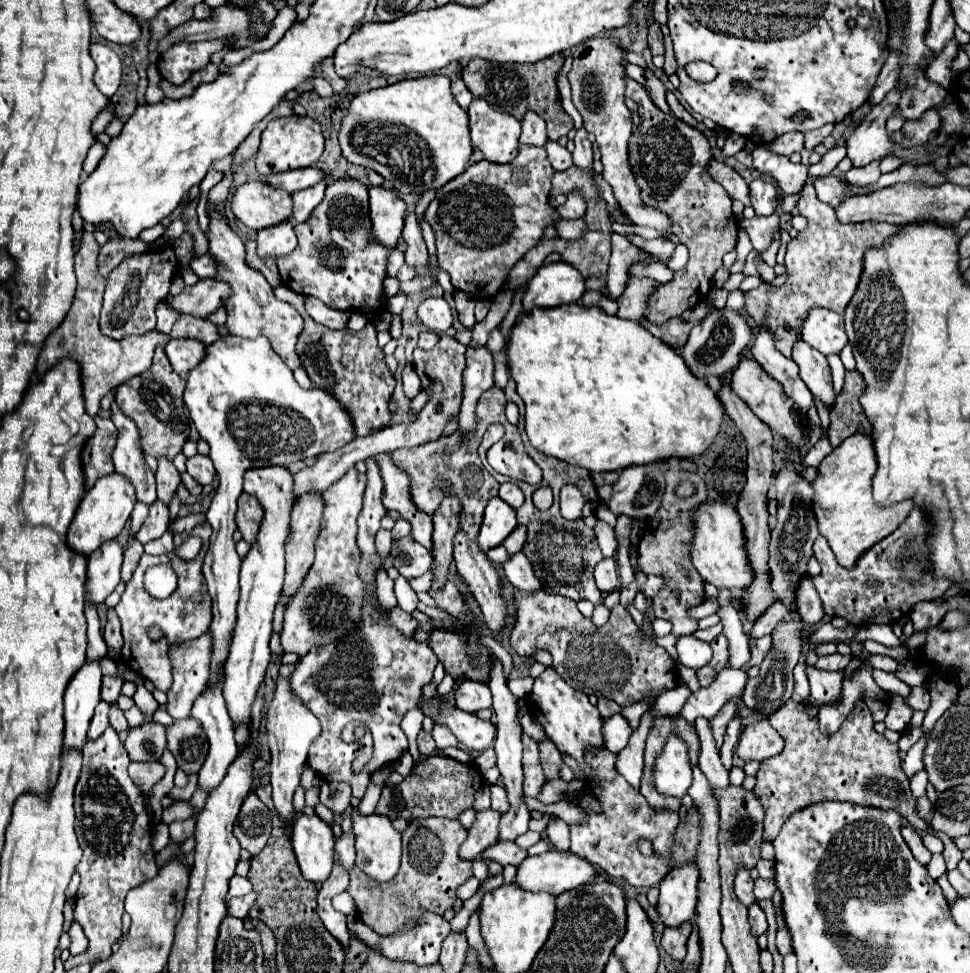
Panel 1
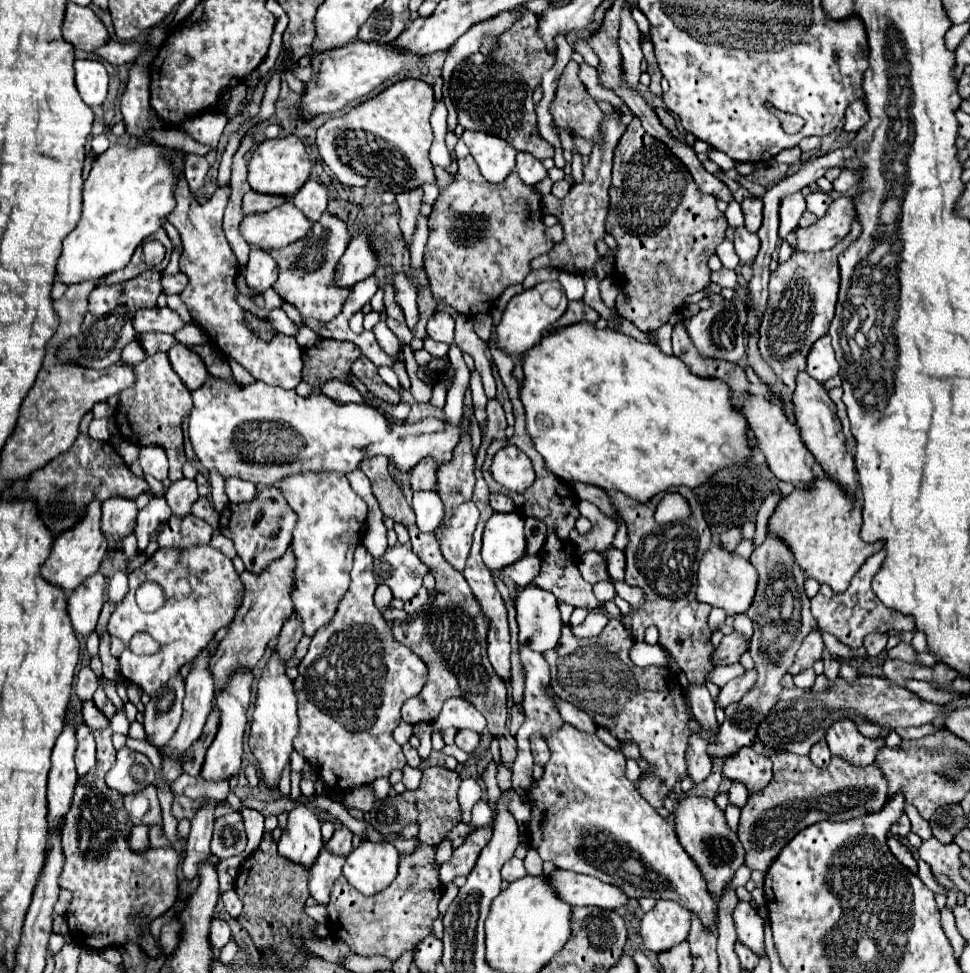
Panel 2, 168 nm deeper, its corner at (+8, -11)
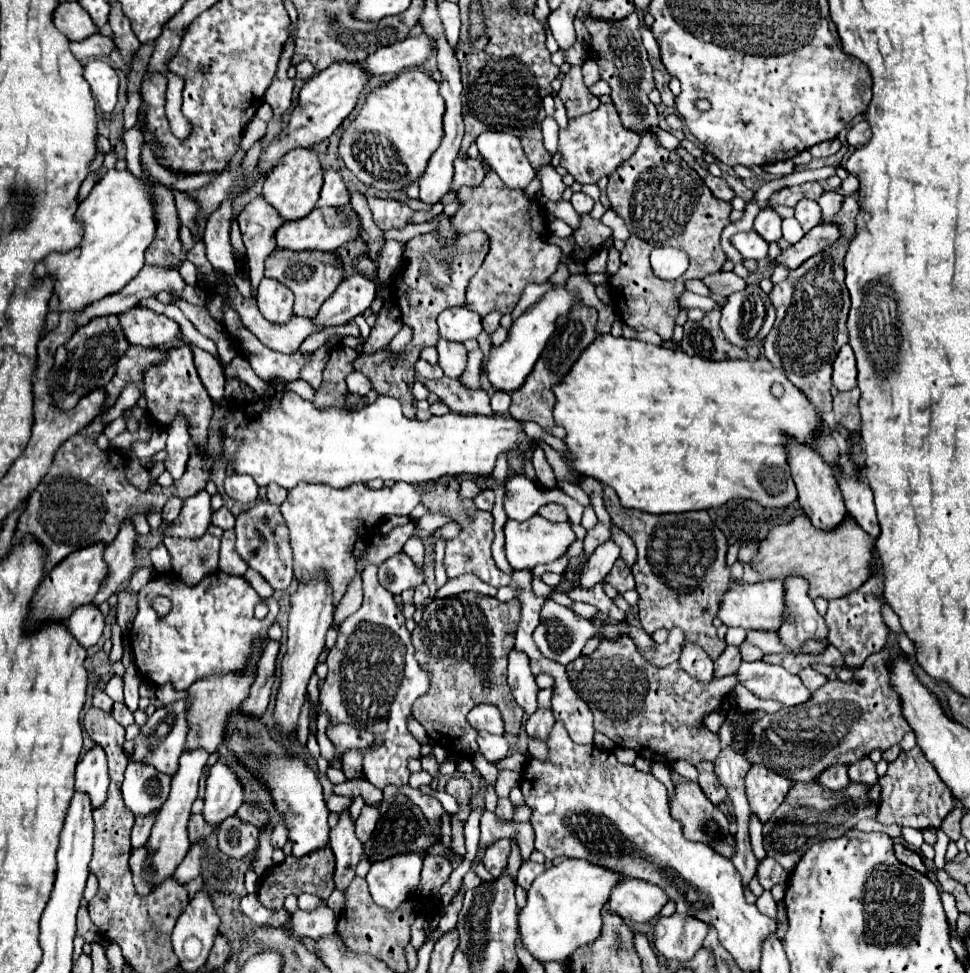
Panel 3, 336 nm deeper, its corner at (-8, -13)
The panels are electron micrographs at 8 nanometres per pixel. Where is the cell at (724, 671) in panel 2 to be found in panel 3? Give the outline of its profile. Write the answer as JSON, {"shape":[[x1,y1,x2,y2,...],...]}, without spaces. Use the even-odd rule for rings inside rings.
{"shape":[[628,636,604,640,596,654,602,658,578,658,566,668,572,688,590,706,598,732,606,734,620,748,636,750,638,756,650,762,672,764,686,760,698,764,702,760,716,760,720,754,720,736,710,732,702,720,706,714,718,710,722,698,740,686,736,674,700,684,688,676,680,664,666,668,652,666]]}

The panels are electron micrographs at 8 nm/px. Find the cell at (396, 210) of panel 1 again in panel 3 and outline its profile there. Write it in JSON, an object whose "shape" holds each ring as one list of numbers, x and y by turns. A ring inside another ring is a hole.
{"shape":[[356,272,340,282,336,292,324,302,316,324,340,326,350,322,356,314,362,314,376,296,376,282,362,272]]}

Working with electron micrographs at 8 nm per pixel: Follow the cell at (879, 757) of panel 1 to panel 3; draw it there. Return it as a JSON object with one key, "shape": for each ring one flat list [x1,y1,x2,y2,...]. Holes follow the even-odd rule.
{"shape":[[812,780,808,784,794,782,794,786,788,790,786,800,772,814,772,820,764,824,764,850,766,856,774,858,786,872,792,872,812,844,826,838,838,838,852,830,856,822,876,816,878,802,870,798,870,786,866,784,850,782,848,788,840,792,828,792,828,788,820,786,818,780]]}

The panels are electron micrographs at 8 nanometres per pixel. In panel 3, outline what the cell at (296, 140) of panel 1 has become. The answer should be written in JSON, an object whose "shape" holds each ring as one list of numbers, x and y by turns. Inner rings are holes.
{"shape":[[296,148,284,154,278,164,272,168,272,172,266,176,262,196,268,204,272,204,284,220,298,220,304,218,318,200,320,188,322,188,322,164,318,160,318,154,312,148]]}

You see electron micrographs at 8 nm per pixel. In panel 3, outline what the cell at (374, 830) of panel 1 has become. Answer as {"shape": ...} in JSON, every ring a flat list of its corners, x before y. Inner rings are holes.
{"shape":[[396,854,374,862,366,874,374,902,386,910,396,910,418,888,420,870,422,858,418,854]]}

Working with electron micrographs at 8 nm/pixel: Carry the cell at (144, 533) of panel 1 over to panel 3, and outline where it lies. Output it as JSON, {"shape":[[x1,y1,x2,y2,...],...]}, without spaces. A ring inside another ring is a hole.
{"shape":[[180,498,168,500,168,504,164,504,164,510,162,510,164,524,172,524,172,520,176,520,176,516,180,514,180,508,182,508,182,500]]}

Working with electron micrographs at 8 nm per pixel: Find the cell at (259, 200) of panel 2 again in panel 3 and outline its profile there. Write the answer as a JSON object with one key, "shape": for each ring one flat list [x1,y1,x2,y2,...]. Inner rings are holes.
{"shape":[[256,196,238,216,240,232,246,246,246,258,250,268,250,282,256,296,256,288,264,278,264,260,276,248,274,232,284,224,284,218,268,206,262,196]]}

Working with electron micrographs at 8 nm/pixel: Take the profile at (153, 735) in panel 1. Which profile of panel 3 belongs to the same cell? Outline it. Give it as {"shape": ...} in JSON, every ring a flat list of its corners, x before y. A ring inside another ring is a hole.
{"shape":[[130,760,124,782,122,782,122,798,124,804,138,816,158,810,170,792,170,778,150,764,140,764,138,760]]}

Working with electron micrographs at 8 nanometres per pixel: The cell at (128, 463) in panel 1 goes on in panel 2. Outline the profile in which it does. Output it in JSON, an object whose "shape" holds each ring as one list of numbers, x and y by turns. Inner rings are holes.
{"shape":[[110,498,102,506,102,534,108,540,108,552,118,550,118,542,132,534,136,526,136,502,126,502,126,498]]}

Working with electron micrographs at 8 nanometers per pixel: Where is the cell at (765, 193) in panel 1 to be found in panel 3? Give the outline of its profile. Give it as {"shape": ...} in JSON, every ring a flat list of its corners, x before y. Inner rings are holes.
{"shape":[[762,208,760,214,754,220,754,230,766,240,766,242,776,242,782,238,782,230,780,230,780,222,782,218,774,212,774,208]]}

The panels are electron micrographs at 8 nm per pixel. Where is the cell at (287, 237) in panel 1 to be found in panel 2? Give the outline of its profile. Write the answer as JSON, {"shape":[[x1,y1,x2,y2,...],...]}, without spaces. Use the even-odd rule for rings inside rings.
{"shape":[[252,250,244,272,250,296,264,294,276,282,276,262,264,250]]}

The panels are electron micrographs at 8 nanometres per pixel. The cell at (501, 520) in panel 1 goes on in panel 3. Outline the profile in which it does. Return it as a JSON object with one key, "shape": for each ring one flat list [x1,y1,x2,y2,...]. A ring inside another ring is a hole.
{"shape":[[540,514,518,522,518,520,508,520,504,526,504,534,506,534,506,542,504,542,504,552,506,558,510,562,510,566,514,570,524,570,524,568,534,568,538,564,550,564,556,558,560,558,566,548,574,542,574,532,572,532,572,524,570,522,562,522,562,524,554,524,548,522,546,518,542,518]]}

